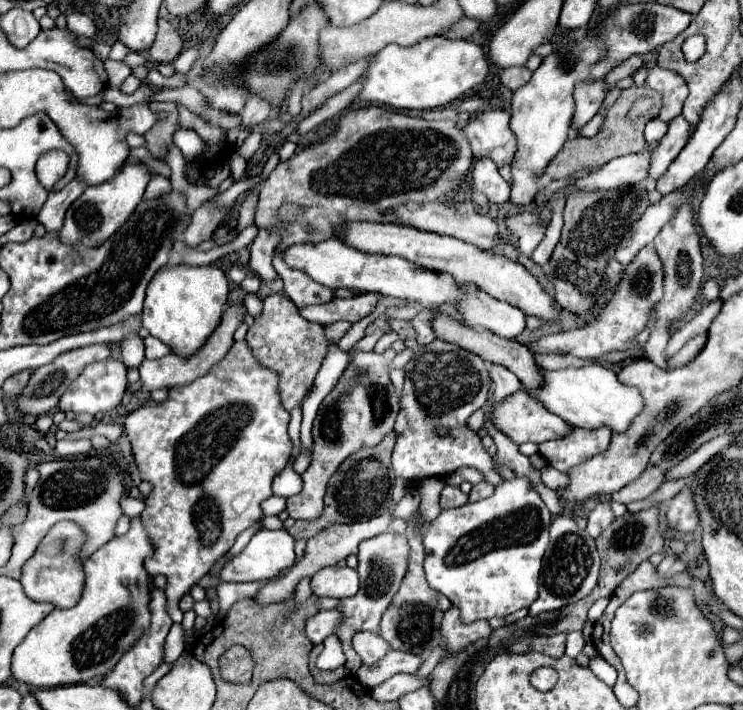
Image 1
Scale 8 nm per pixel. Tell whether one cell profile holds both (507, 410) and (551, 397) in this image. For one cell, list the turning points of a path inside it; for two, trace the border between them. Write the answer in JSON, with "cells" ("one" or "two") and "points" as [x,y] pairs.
{"cells":"two","points":[[528,391],[532,397],[535,397],[541,404],[544,404],[546,409],[549,409],[566,423],[573,425],[573,427]]}

